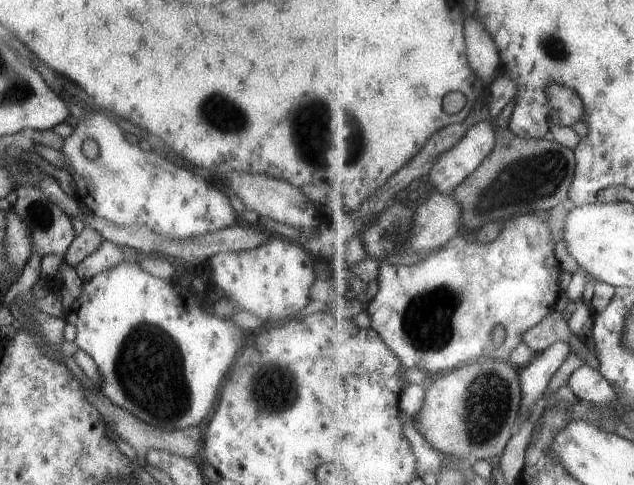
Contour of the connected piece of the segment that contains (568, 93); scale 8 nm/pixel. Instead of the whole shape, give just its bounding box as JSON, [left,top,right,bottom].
[548,83,586,126]

